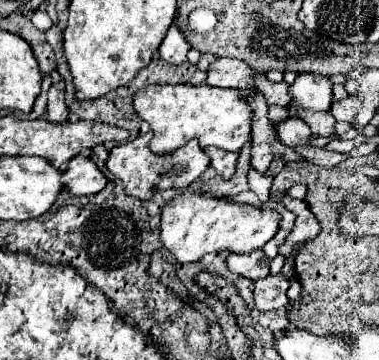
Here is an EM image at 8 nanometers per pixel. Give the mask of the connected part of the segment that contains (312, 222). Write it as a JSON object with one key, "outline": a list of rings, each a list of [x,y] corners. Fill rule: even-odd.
{"outline":[[[282,195],[278,201],[280,201],[286,209],[290,209],[290,211],[296,215],[296,225],[294,225],[294,229],[292,229],[292,233],[290,233],[290,239],[284,241],[284,245],[282,245],[282,249],[280,249],[280,253],[282,253],[284,257],[288,257],[288,255],[292,253],[292,249],[294,249],[296,243],[300,243],[300,241],[306,241],[306,243],[308,243],[312,237],[316,237],[320,225],[318,225],[318,221],[316,221],[314,213],[310,211],[310,207],[306,207],[304,201],[292,199],[292,197],[288,197],[288,195]]]}

